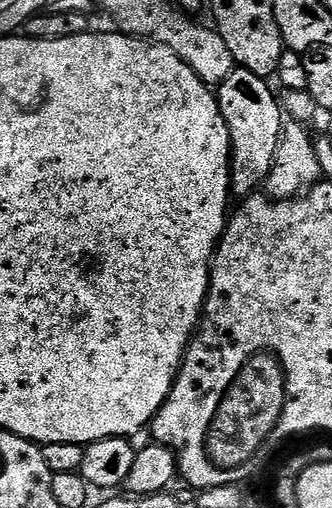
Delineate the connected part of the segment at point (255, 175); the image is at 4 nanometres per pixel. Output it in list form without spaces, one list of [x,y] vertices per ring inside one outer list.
[[[234,67],[233,73],[222,82],[216,93],[217,105],[221,108],[223,118],[227,122],[229,141],[233,147],[231,157],[231,192],[234,197],[252,196],[264,185],[265,179],[271,174],[271,166],[275,162],[275,150],[281,141],[283,127],[283,108],[279,96],[269,89],[270,81],[264,76],[251,74],[251,70]]]

